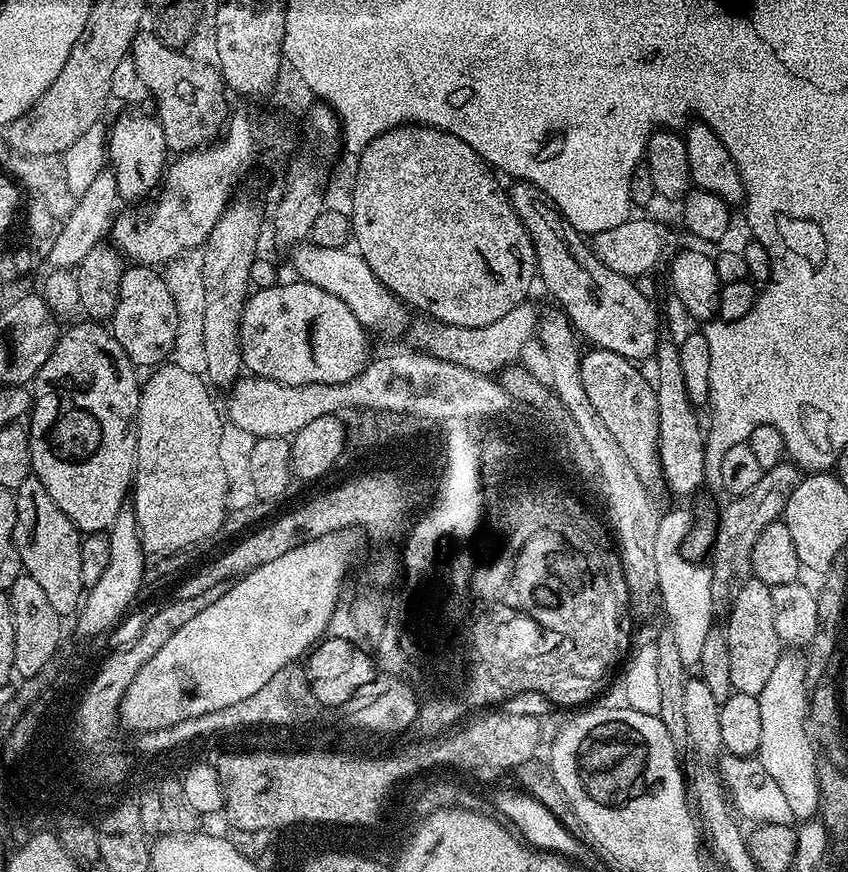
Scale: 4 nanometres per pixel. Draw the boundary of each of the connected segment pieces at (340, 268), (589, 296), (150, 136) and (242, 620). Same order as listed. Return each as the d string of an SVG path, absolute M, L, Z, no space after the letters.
M301 242L295 245L291 252L292 264L296 267L295 275L308 284L322 286L322 290L326 290L326 294L334 294L334 298L342 298L342 302L346 302L346 306L350 306L350 310L354 310L354 318L358 318L358 322L363 328L398 334L407 326L410 312L404 301L399 300L376 277L374 270L370 270L370 266L362 259L359 252L349 250L348 248L327 248L326 246L318 246L311 242Z
M525 180L513 183L511 186L513 188L507 189L508 200L514 206L514 214L518 214L522 226L526 226L534 242L539 283L541 285L544 283L552 291L553 298L560 303L557 305L571 320L575 331L584 340L588 339L589 345L605 348L633 362L641 362L640 360L646 359L647 356L648 359L655 357L657 347L662 340L662 324L658 319L657 305L652 305L635 288L635 283L631 279L615 273L614 270L610 270L610 267L604 265L593 252L589 241L557 210L556 203L542 190L538 190L538 186Z
M128 112L110 124L107 133L107 163L116 174L116 188L120 192L120 200L124 202L140 200L148 195L151 197L159 189L170 160L160 121L148 116Z
M341 531L306 540L287 550L280 558L258 565L231 586L225 587L216 602L211 602L210 606L173 633L164 646L140 665L121 700L121 725L129 733L144 733L220 710L257 693L266 682L285 671L291 660L298 659L300 655L303 657L327 633L341 589L349 579L352 544L346 537Z

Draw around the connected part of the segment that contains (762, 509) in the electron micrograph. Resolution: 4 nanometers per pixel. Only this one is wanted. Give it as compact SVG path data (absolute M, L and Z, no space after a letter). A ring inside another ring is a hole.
M785 462L764 469L764 473L749 493L731 497L716 521L716 541L712 544L710 567L713 576L713 598L716 602L731 601L739 578L752 576L752 547L758 540L758 534L766 526L777 523L783 517L784 507L790 494L796 489L796 483L802 478L801 469L791 462Z

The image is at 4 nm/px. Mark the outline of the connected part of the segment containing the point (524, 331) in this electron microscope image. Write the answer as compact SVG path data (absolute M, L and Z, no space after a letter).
M525 302L514 306L510 314L502 314L498 322L490 322L490 326L481 328L467 328L453 324L429 323L428 346L426 352L438 360L449 360L463 368L475 372L496 374L499 368L512 364L521 359L524 348L537 335L538 315L532 302Z

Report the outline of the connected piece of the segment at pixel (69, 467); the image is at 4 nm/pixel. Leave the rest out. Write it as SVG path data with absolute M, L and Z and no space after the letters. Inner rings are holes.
M83 322L84 324L73 323L73 328L65 327L60 336L56 339L54 350L46 362L42 362L42 370L38 370L36 377L30 385L30 415L26 420L28 437L30 438L30 458L32 459L32 475L39 478L42 486L46 486L46 494L58 502L58 510L70 518L70 522L81 534L94 532L107 533L112 527L114 518L118 516L118 510L125 507L126 499L129 497L130 489L134 483L136 470L136 415L140 413L140 389L141 381L136 381L138 369L130 362L126 350L118 346L118 342L111 334L111 331L100 322Z

